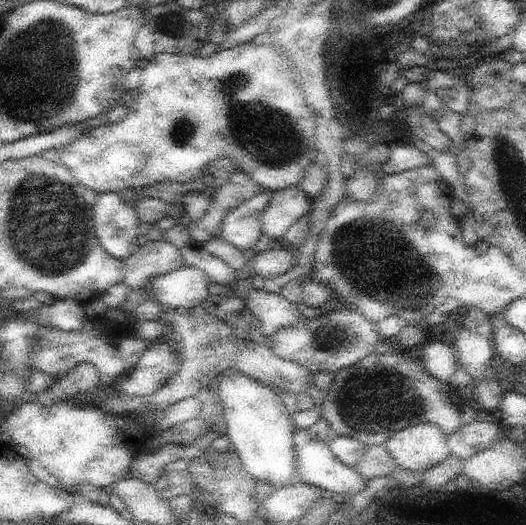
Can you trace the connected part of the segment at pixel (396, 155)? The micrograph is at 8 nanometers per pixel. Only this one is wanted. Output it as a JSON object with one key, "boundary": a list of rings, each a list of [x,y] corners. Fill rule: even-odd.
{"boundary":[[[401,143],[391,147],[389,159],[381,165],[381,171],[385,175],[395,175],[395,173],[403,173],[409,169],[417,169],[417,167],[425,167],[431,163],[431,157],[417,151],[411,143]]]}

